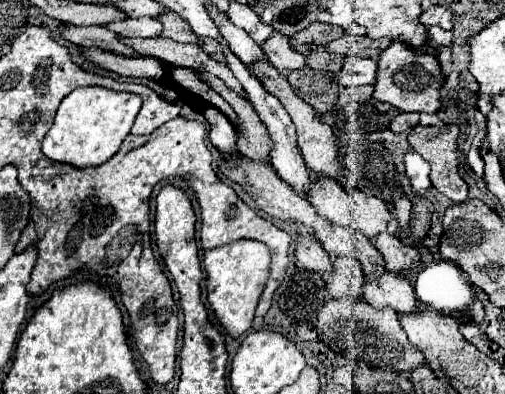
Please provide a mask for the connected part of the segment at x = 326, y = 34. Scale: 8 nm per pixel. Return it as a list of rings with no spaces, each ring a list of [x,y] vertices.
[[[314,22],[308,28],[304,28],[302,32],[298,32],[292,38],[292,44],[322,44],[326,46],[328,42],[340,38],[344,34],[344,30],[336,28],[336,26],[328,26],[322,22]]]

